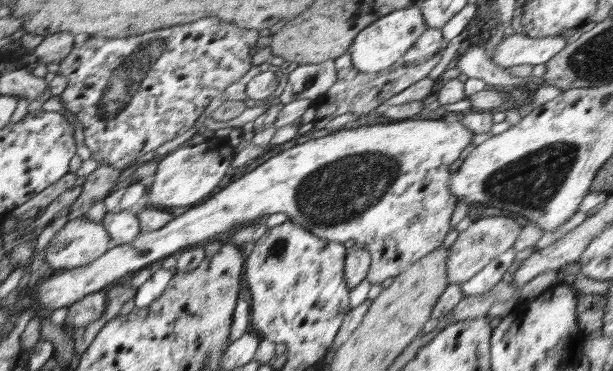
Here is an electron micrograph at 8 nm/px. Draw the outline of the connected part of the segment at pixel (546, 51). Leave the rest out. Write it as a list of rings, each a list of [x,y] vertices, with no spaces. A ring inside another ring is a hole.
[[[515,33],[500,40],[490,60],[506,70],[519,65],[546,64],[567,46],[566,41],[559,35],[531,38]]]

